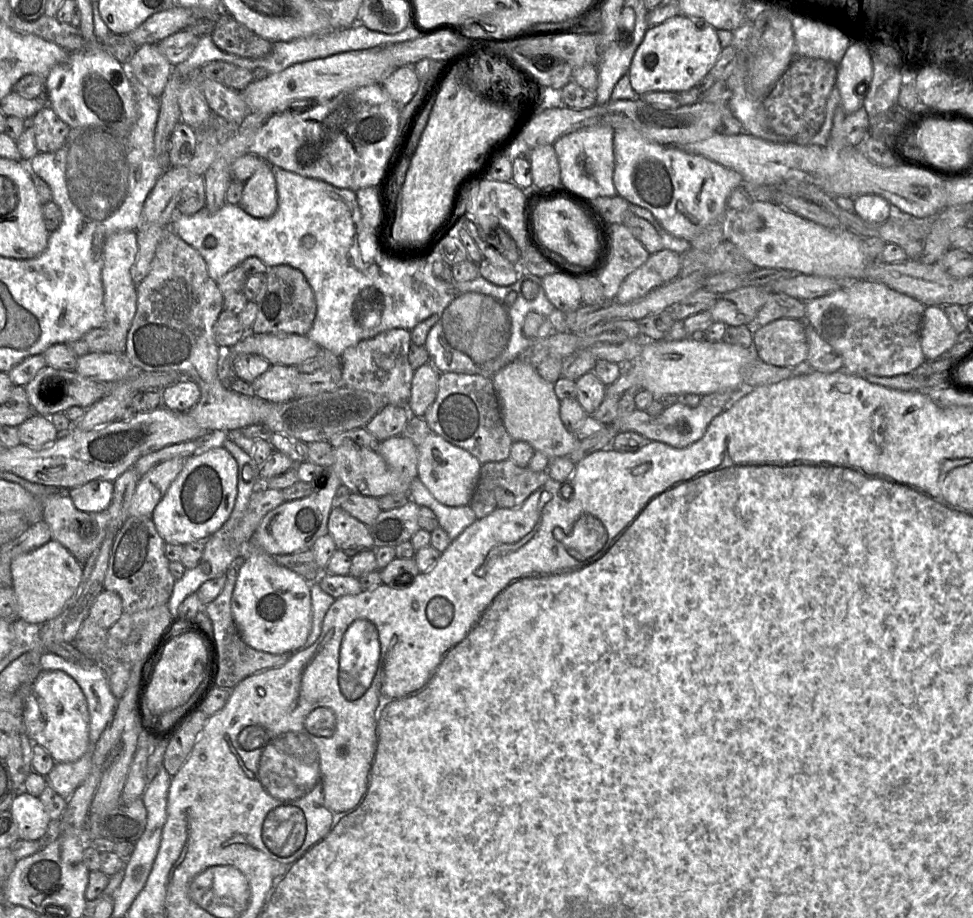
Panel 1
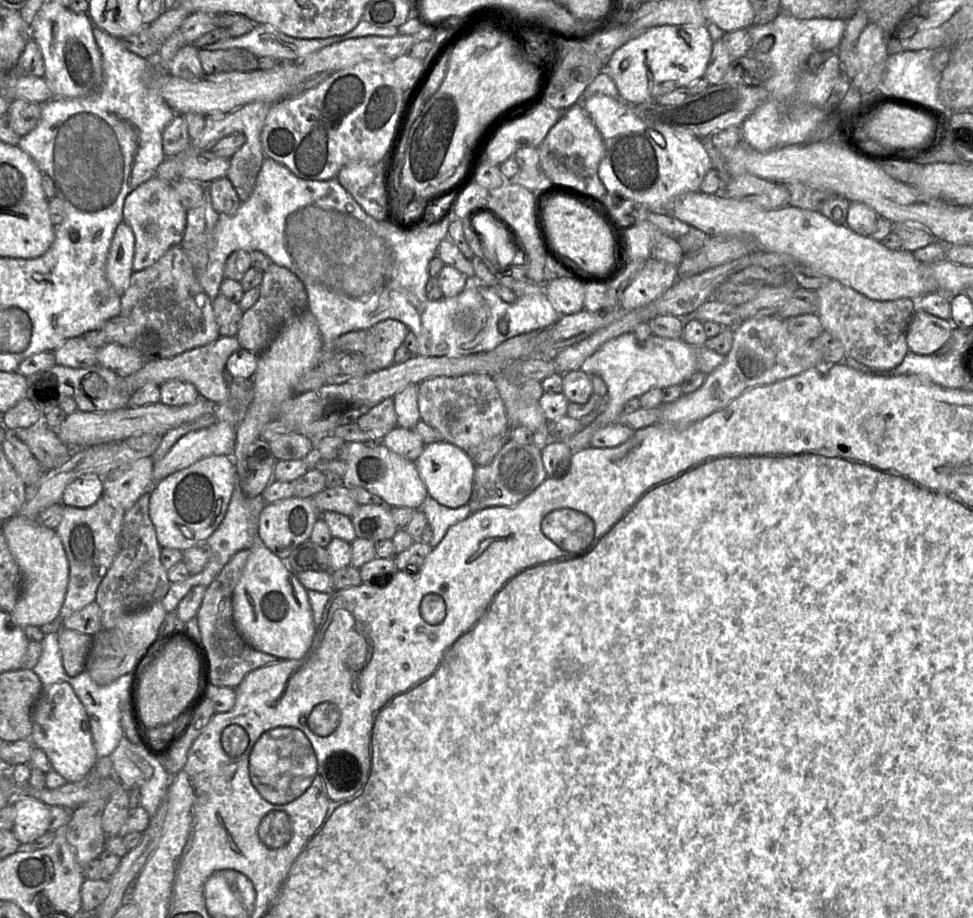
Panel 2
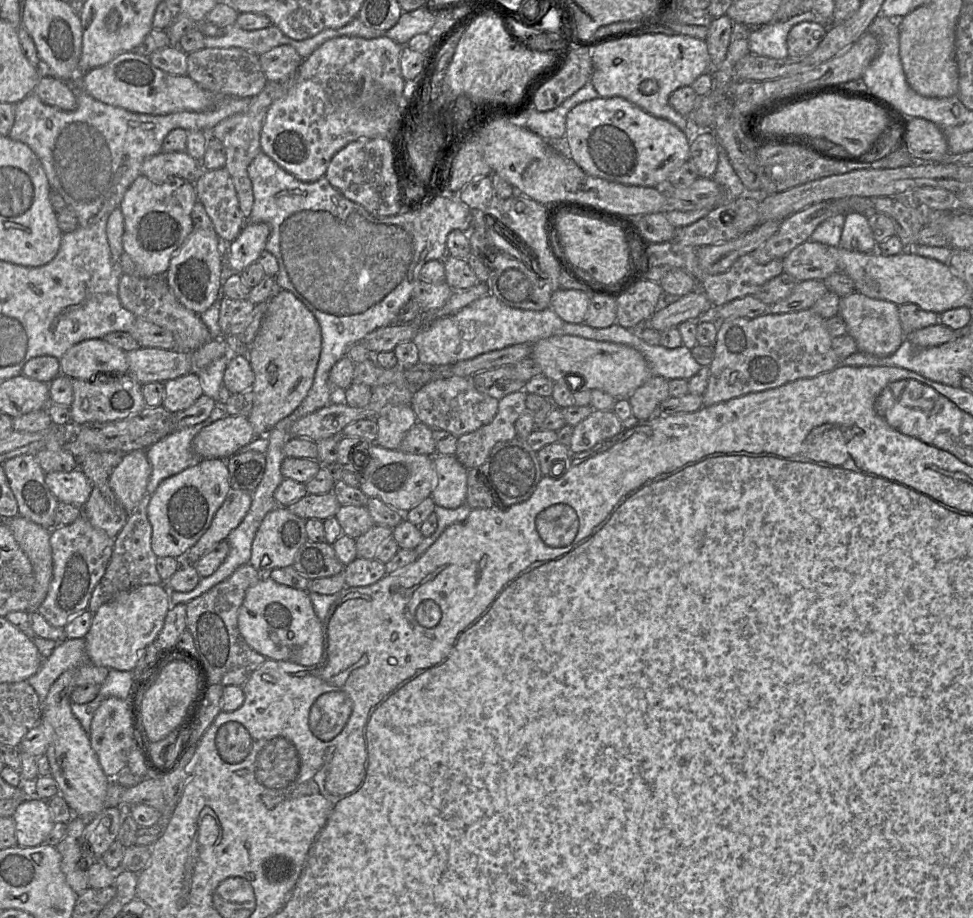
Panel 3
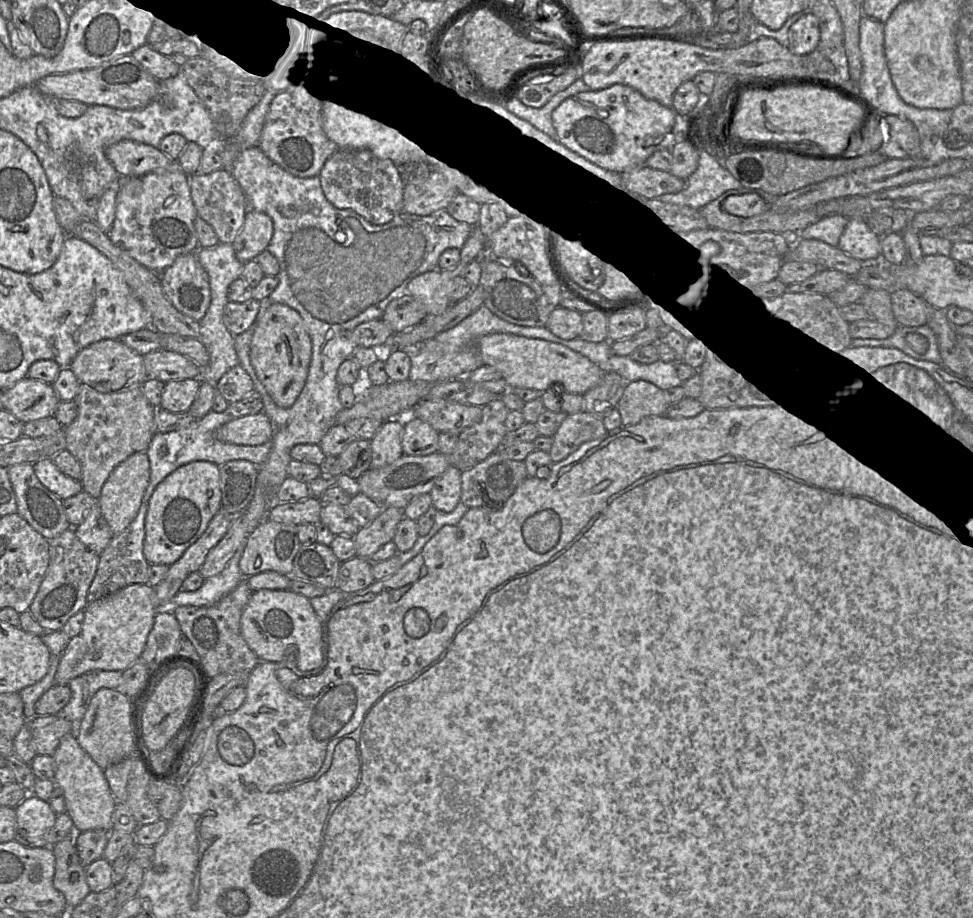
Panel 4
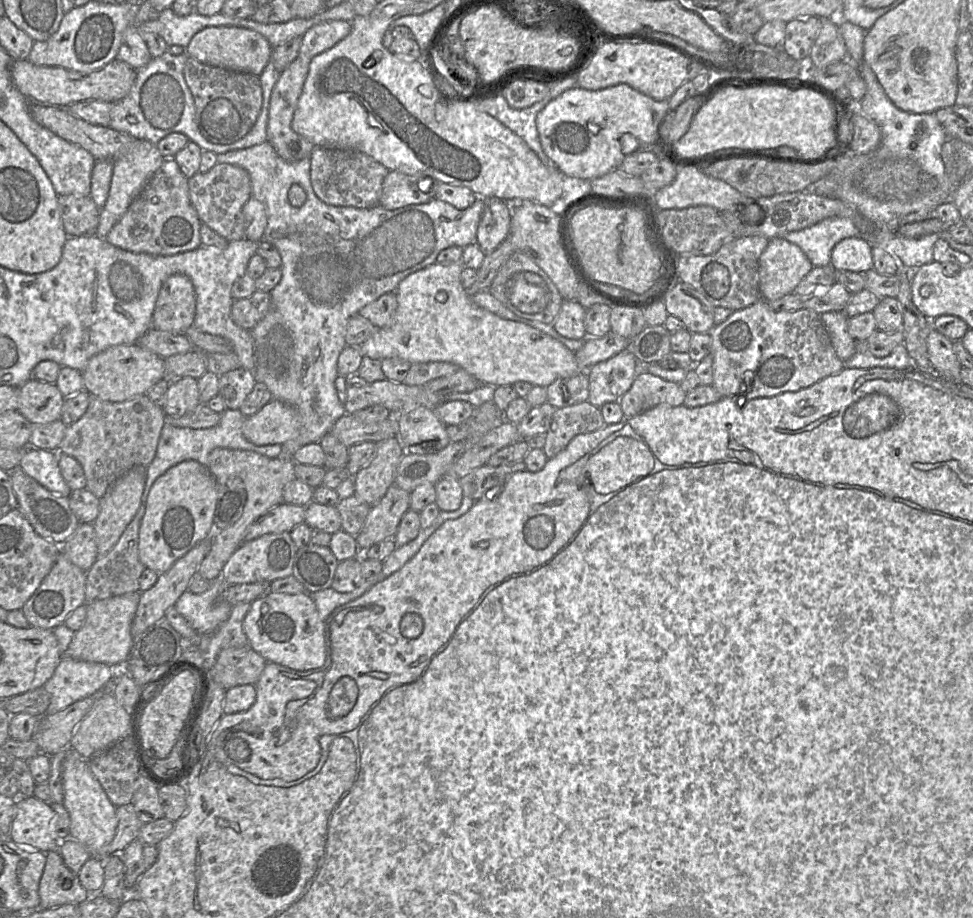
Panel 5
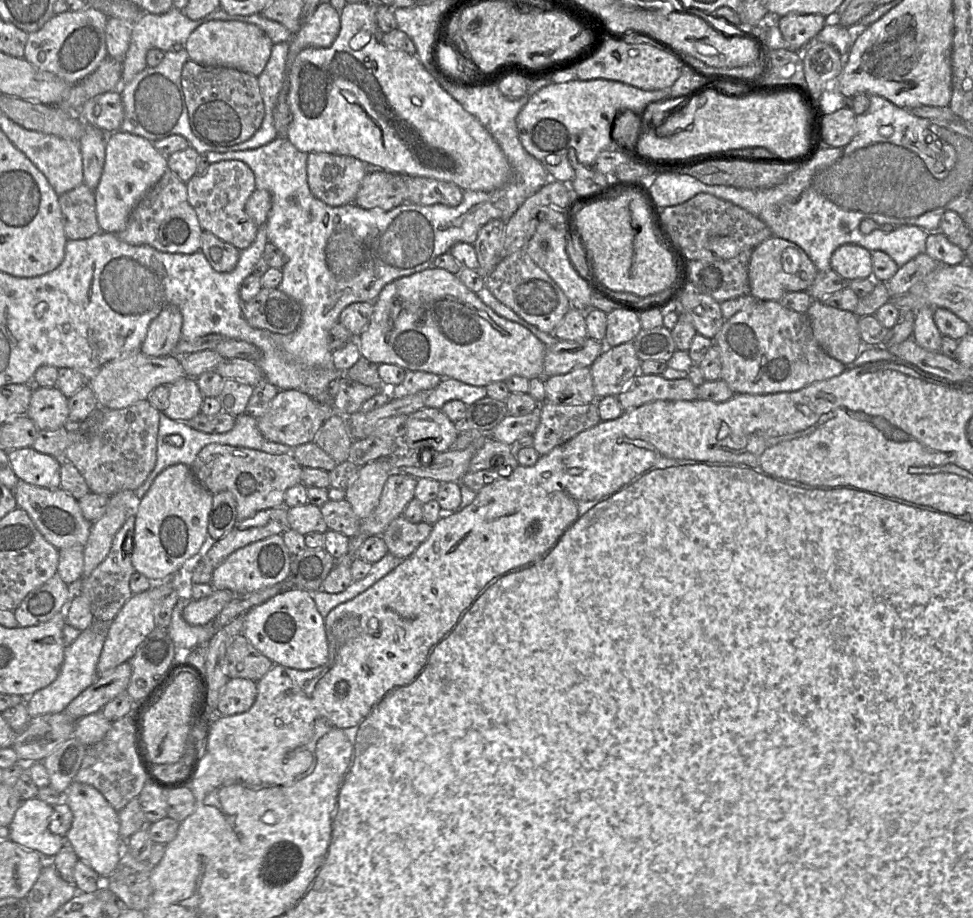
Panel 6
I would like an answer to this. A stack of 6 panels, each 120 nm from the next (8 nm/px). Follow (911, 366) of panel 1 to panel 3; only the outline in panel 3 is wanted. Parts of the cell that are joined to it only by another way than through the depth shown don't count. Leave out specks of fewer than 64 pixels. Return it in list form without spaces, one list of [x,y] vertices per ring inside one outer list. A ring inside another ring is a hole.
[[[858,291],[843,296],[839,303],[839,316],[847,327],[847,334],[856,342],[859,351],[877,357],[886,357],[895,353],[905,339],[898,314],[898,305],[870,298]]]

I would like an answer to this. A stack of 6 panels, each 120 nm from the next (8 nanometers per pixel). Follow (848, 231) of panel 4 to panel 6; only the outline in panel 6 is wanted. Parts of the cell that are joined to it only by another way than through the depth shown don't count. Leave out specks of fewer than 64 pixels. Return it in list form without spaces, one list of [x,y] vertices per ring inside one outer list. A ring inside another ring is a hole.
[[[856,244],[838,247],[830,259],[831,269],[847,281],[872,277],[872,256]]]

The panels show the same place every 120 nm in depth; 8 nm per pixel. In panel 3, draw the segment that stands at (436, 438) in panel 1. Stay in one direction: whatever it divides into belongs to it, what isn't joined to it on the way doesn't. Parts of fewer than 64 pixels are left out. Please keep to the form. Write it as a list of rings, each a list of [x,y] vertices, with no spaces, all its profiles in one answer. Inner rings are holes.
[[[435,454],[436,483],[431,498],[437,506],[456,509],[466,501],[468,470],[455,455]]]

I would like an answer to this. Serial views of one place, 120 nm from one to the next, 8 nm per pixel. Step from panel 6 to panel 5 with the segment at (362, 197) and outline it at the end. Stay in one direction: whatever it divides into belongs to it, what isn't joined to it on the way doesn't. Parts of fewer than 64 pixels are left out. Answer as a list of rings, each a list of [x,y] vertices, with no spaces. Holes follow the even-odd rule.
[[[389,171],[383,180],[378,205],[387,210],[395,210],[427,203],[435,199],[439,183],[428,175]]]

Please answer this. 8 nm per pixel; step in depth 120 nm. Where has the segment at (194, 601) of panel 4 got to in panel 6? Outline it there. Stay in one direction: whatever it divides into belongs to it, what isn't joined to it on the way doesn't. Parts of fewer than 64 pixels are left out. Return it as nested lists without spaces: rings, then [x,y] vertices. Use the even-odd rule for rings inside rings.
[[[178,597],[173,608],[171,623],[167,627],[178,650],[178,656],[197,646],[206,646],[218,629],[214,627],[214,622],[204,625],[190,625],[184,620],[183,609],[191,600],[191,597]]]

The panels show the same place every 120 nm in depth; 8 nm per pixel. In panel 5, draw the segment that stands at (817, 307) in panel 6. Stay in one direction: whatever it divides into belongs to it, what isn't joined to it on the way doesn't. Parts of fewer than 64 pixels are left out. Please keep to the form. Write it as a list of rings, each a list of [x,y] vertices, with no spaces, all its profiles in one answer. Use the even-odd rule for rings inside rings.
[[[842,311],[825,312],[820,315],[832,346],[843,362],[858,351],[858,343],[848,330],[848,317]]]

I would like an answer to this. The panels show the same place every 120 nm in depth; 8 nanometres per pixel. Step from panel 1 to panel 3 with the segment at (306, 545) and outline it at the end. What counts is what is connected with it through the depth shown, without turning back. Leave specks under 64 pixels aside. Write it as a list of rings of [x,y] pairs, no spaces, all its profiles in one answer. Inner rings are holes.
[[[276,506],[266,514],[255,534],[249,563],[262,575],[267,575],[273,569],[293,566],[295,556],[308,541],[305,522],[287,507]]]

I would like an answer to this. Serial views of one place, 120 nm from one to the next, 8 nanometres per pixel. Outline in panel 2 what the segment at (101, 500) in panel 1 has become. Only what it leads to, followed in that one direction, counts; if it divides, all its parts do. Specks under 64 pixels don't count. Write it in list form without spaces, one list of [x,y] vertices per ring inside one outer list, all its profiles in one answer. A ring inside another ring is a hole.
[[[94,473],[84,474],[70,482],[62,496],[65,506],[88,508],[103,495],[103,477]]]

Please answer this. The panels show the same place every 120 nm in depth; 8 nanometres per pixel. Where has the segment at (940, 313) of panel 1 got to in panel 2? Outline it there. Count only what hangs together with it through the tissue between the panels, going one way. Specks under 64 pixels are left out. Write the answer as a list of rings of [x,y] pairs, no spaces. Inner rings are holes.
[[[916,309],[907,329],[909,350],[920,355],[934,354],[944,346],[953,329],[950,320]]]

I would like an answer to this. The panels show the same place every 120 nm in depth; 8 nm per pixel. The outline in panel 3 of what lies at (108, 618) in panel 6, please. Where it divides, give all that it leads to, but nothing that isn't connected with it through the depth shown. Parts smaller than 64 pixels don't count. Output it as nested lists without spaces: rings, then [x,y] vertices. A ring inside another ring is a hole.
[[[147,493],[129,514],[127,522],[114,538],[111,558],[105,573],[95,586],[87,610],[94,614],[100,606],[108,602],[116,594],[136,586],[163,583],[156,569],[157,556],[151,548],[152,528],[147,518],[147,506],[151,496]]]

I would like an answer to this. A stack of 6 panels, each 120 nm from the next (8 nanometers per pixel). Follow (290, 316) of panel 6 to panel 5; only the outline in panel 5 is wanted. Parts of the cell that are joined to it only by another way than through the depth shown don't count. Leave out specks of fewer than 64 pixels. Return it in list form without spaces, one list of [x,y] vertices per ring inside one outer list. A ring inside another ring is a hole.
[[[256,290],[247,298],[234,300],[231,318],[238,326],[251,331],[271,308],[270,293]]]

